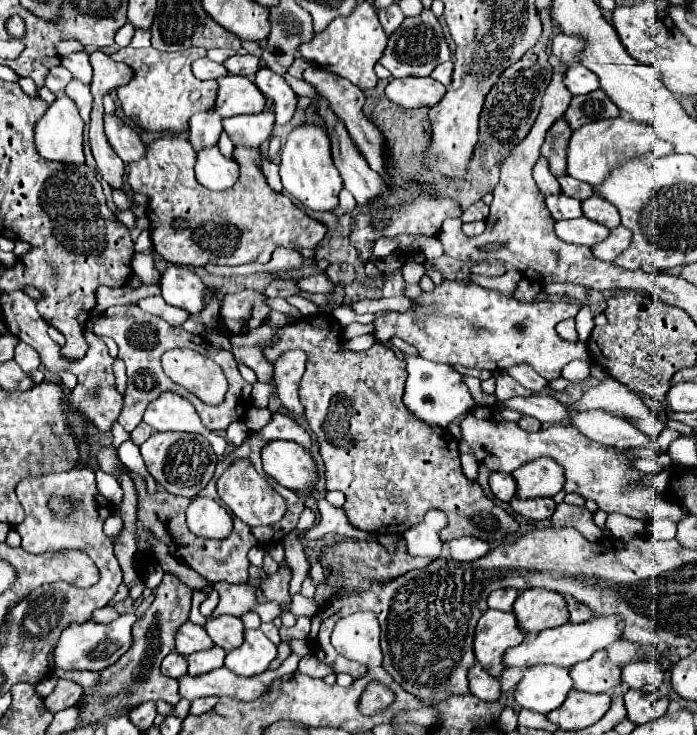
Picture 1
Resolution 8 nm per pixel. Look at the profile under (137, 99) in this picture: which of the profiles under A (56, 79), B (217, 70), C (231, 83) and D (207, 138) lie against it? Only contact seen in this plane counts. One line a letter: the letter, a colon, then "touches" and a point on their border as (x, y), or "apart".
A: apart
B: touches (195, 75)
C: touches (216, 93)
D: touches (194, 114)

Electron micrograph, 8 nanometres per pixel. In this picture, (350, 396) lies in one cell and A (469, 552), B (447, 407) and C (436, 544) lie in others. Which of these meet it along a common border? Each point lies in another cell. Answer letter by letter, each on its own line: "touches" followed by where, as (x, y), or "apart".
A: touches (471, 536)
B: touches (407, 407)
C: touches (423, 517)

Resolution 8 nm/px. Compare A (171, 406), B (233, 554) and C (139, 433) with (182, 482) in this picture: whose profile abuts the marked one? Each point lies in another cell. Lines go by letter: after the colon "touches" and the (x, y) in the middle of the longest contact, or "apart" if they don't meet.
A: touches (191, 432)
B: touches (175, 494)
C: touches (147, 439)

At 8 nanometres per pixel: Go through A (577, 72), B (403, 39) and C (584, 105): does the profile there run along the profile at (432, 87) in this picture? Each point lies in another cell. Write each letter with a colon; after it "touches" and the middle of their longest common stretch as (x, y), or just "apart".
A: apart
B: touches (411, 76)
C: apart

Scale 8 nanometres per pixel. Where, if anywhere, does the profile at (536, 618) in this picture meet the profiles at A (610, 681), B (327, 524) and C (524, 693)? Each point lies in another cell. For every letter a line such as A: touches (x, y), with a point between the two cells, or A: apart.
A: apart
B: apart
C: apart

